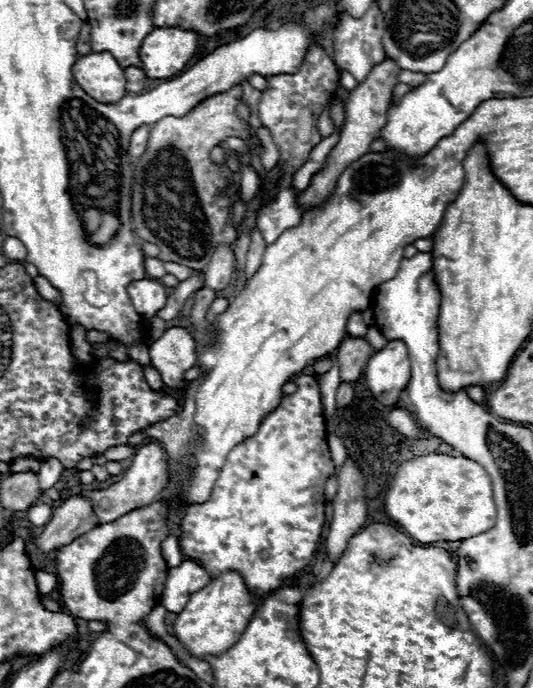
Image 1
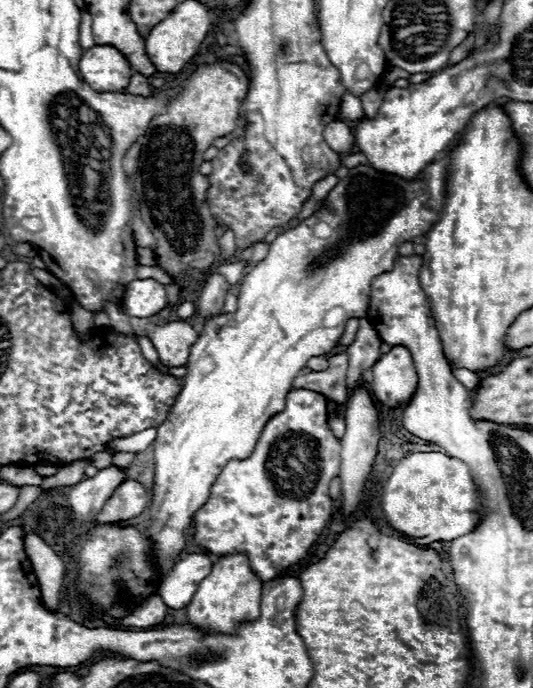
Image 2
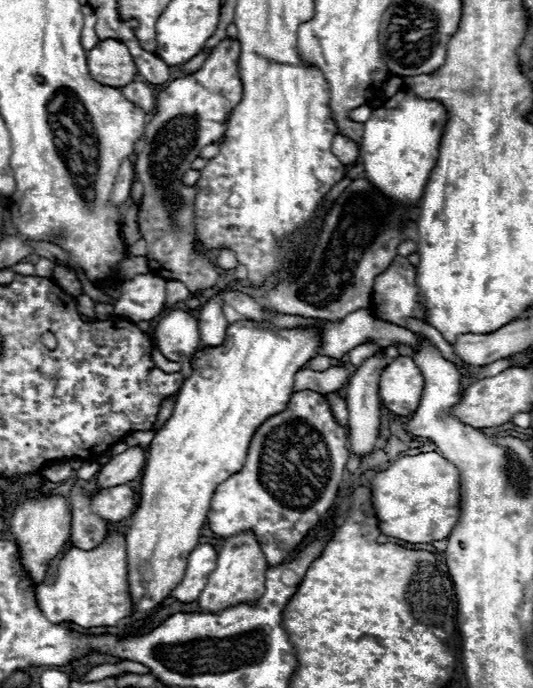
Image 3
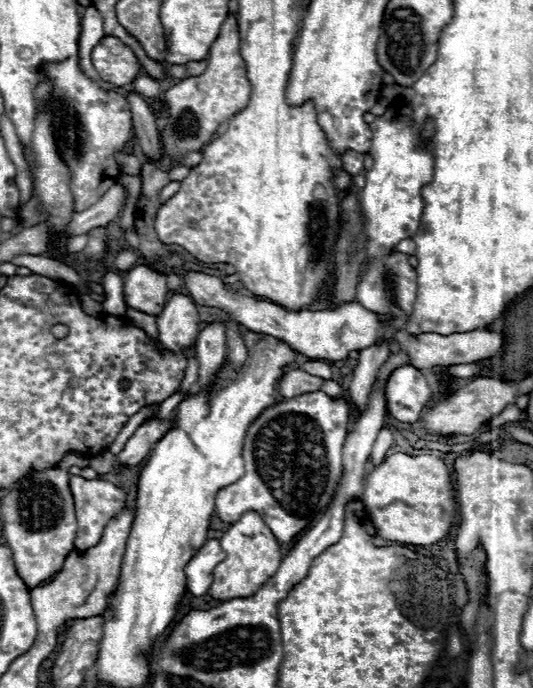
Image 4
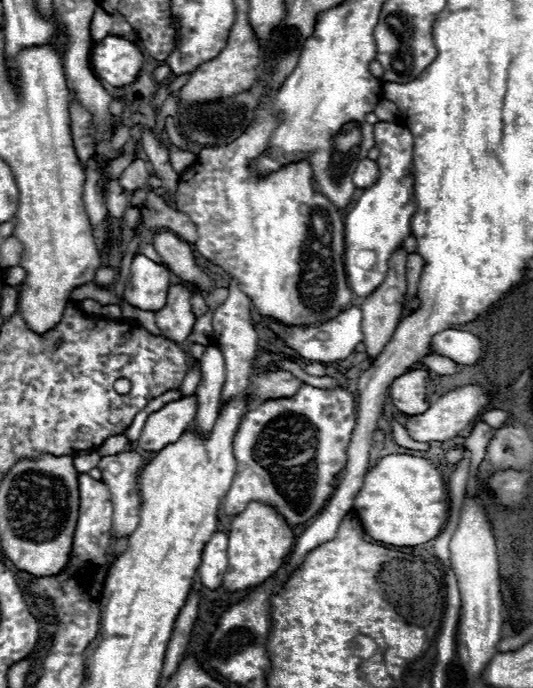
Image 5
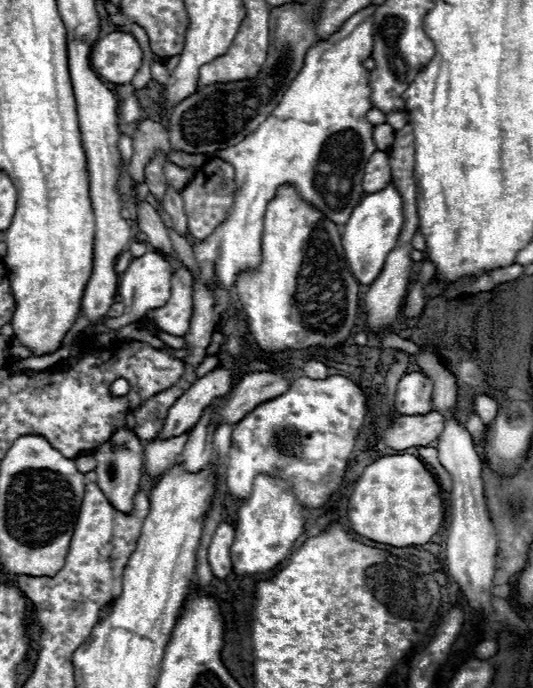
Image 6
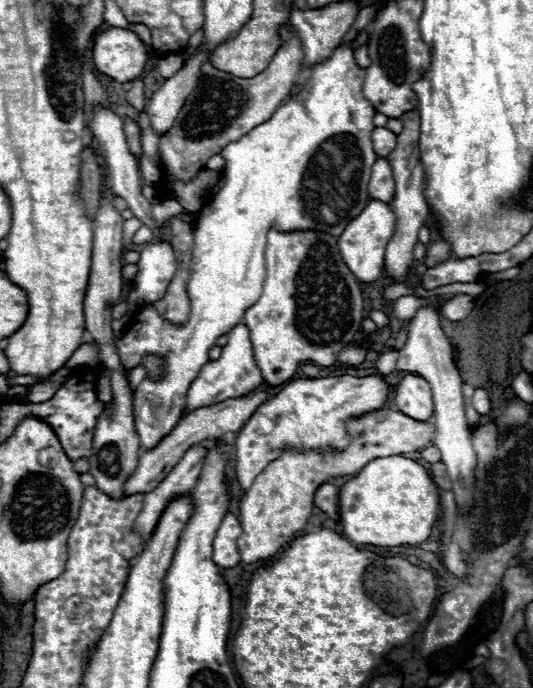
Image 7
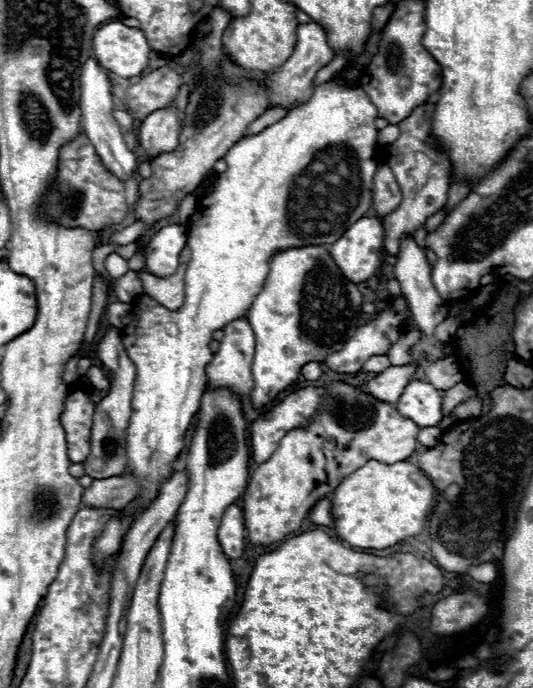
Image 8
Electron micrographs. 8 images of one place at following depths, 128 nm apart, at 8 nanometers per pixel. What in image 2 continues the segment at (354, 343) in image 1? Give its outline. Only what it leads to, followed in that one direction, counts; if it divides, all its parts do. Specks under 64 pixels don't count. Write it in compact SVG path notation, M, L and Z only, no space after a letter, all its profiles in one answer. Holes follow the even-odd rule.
M336 354L328 358L328 368L324 372L300 372L294 378L294 388L312 388L314 392L324 394L328 400L348 400L346 388L346 370L348 356Z

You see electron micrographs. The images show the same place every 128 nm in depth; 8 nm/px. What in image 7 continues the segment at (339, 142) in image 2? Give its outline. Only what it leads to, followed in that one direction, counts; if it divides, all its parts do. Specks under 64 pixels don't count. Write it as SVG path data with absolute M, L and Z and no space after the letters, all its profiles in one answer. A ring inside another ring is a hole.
M378 158L376 164L372 166L372 176L368 182L368 194L372 200L380 200L386 204L394 200L396 186L394 186L392 168L390 168L386 158Z

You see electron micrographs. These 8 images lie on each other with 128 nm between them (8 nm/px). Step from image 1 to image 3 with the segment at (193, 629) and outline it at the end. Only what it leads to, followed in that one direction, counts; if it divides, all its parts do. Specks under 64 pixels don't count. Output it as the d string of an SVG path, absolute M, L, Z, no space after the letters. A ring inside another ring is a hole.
M242 532L236 536L224 538L218 548L216 570L208 576L208 584L198 596L198 604L208 612L220 612L220 608L228 608L228 604L258 600L264 594L266 570L268 570L268 562L254 532Z

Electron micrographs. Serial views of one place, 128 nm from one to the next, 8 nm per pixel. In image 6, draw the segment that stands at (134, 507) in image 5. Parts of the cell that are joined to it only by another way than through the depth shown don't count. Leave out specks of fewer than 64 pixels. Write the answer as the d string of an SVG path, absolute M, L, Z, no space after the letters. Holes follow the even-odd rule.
M126 424L118 428L116 432L112 432L112 438L100 444L94 452L94 460L96 460L94 472L98 476L96 484L104 492L104 496L110 500L110 504L124 514L132 512L134 494L140 490L140 478L142 478L142 468L144 468L142 456L144 456L142 440L134 434L134 430L128 430Z

